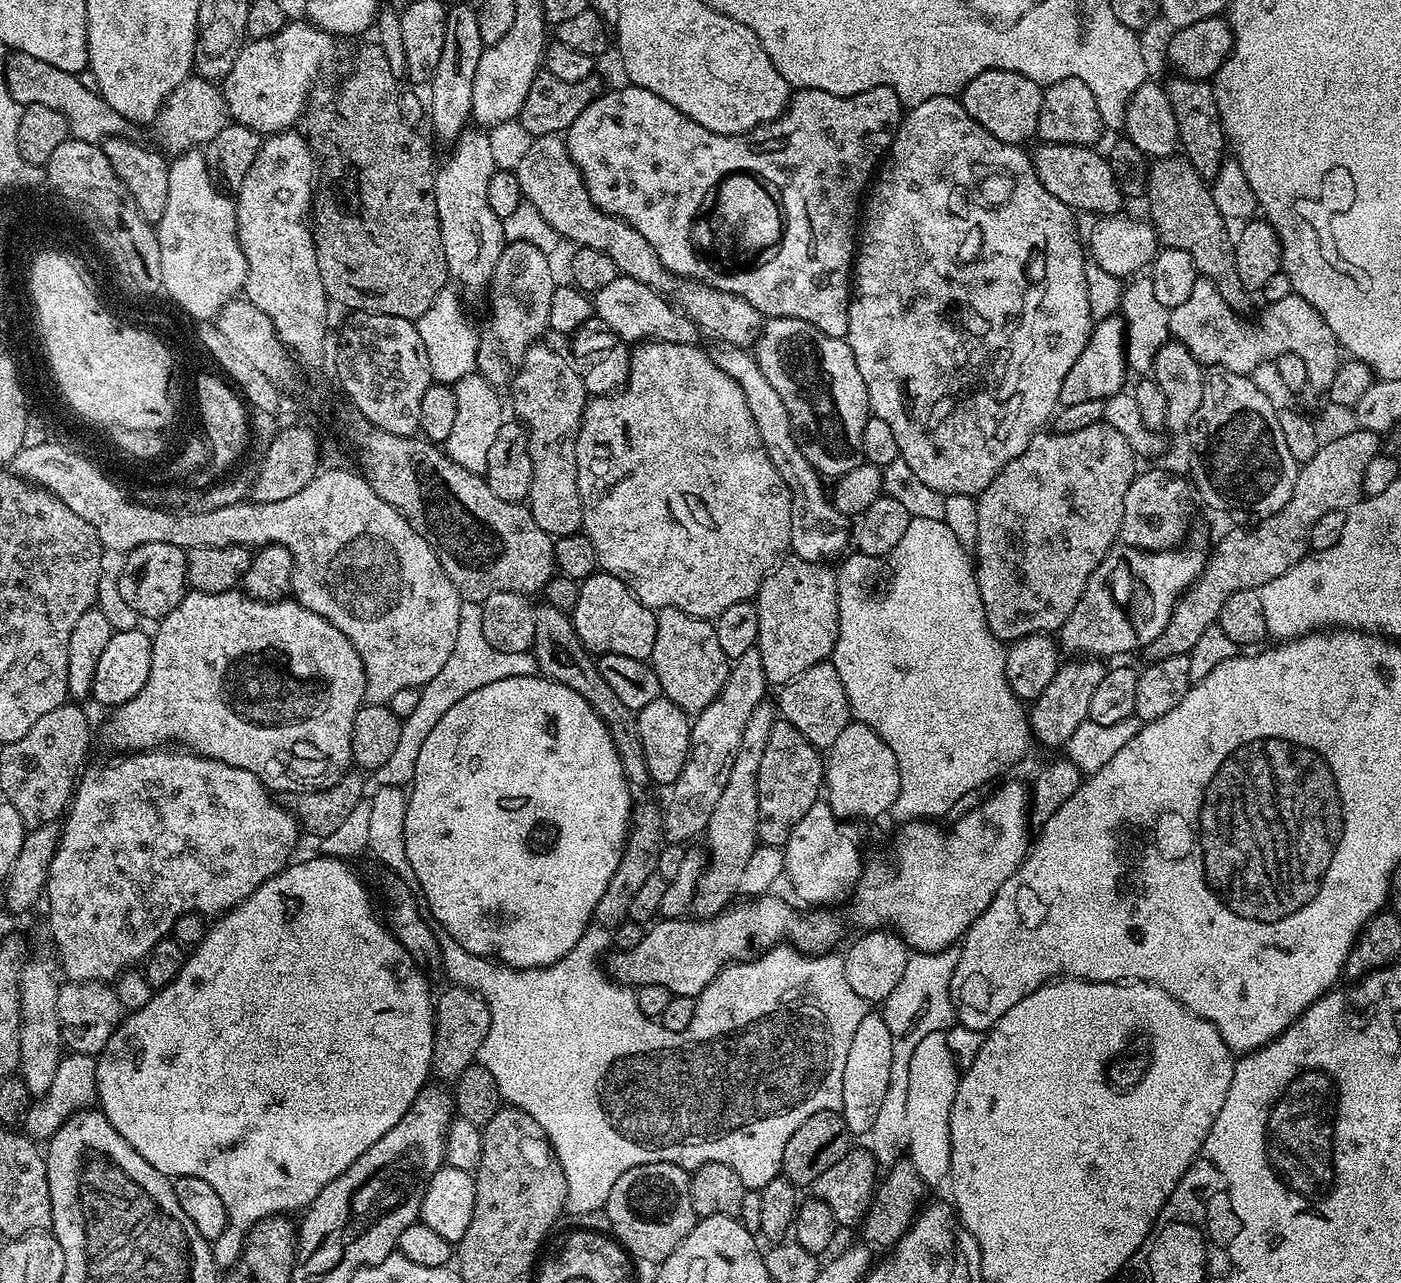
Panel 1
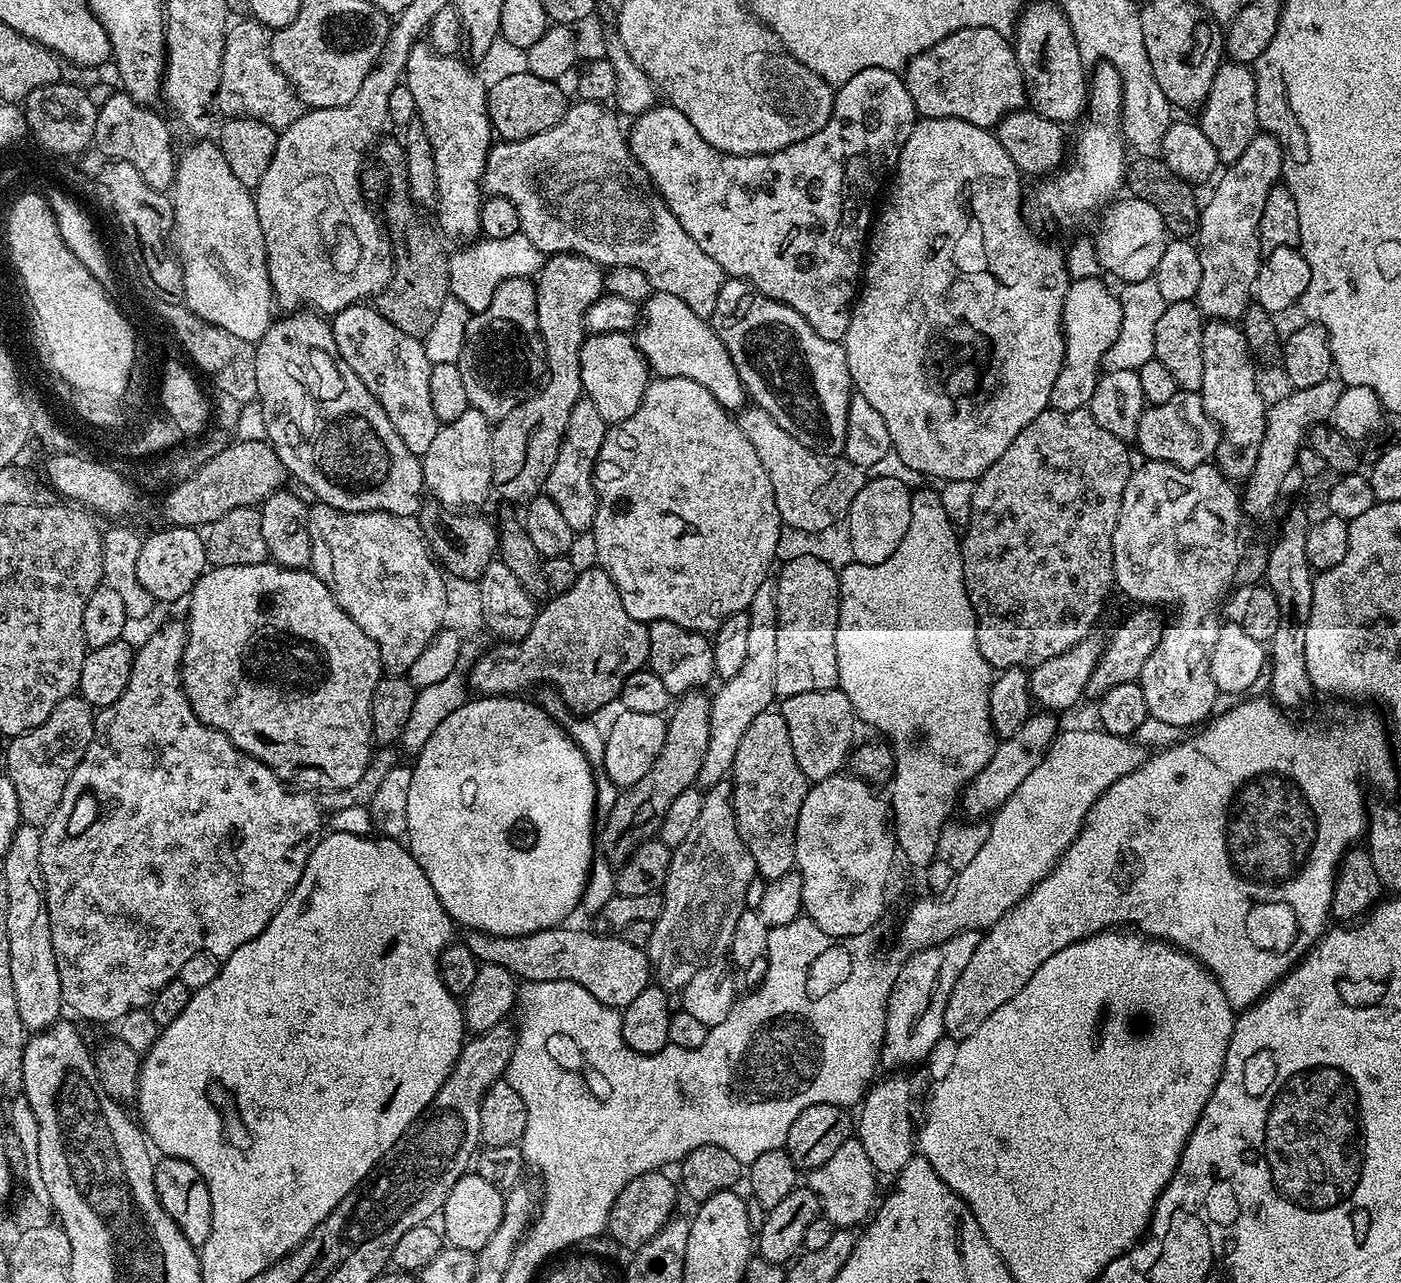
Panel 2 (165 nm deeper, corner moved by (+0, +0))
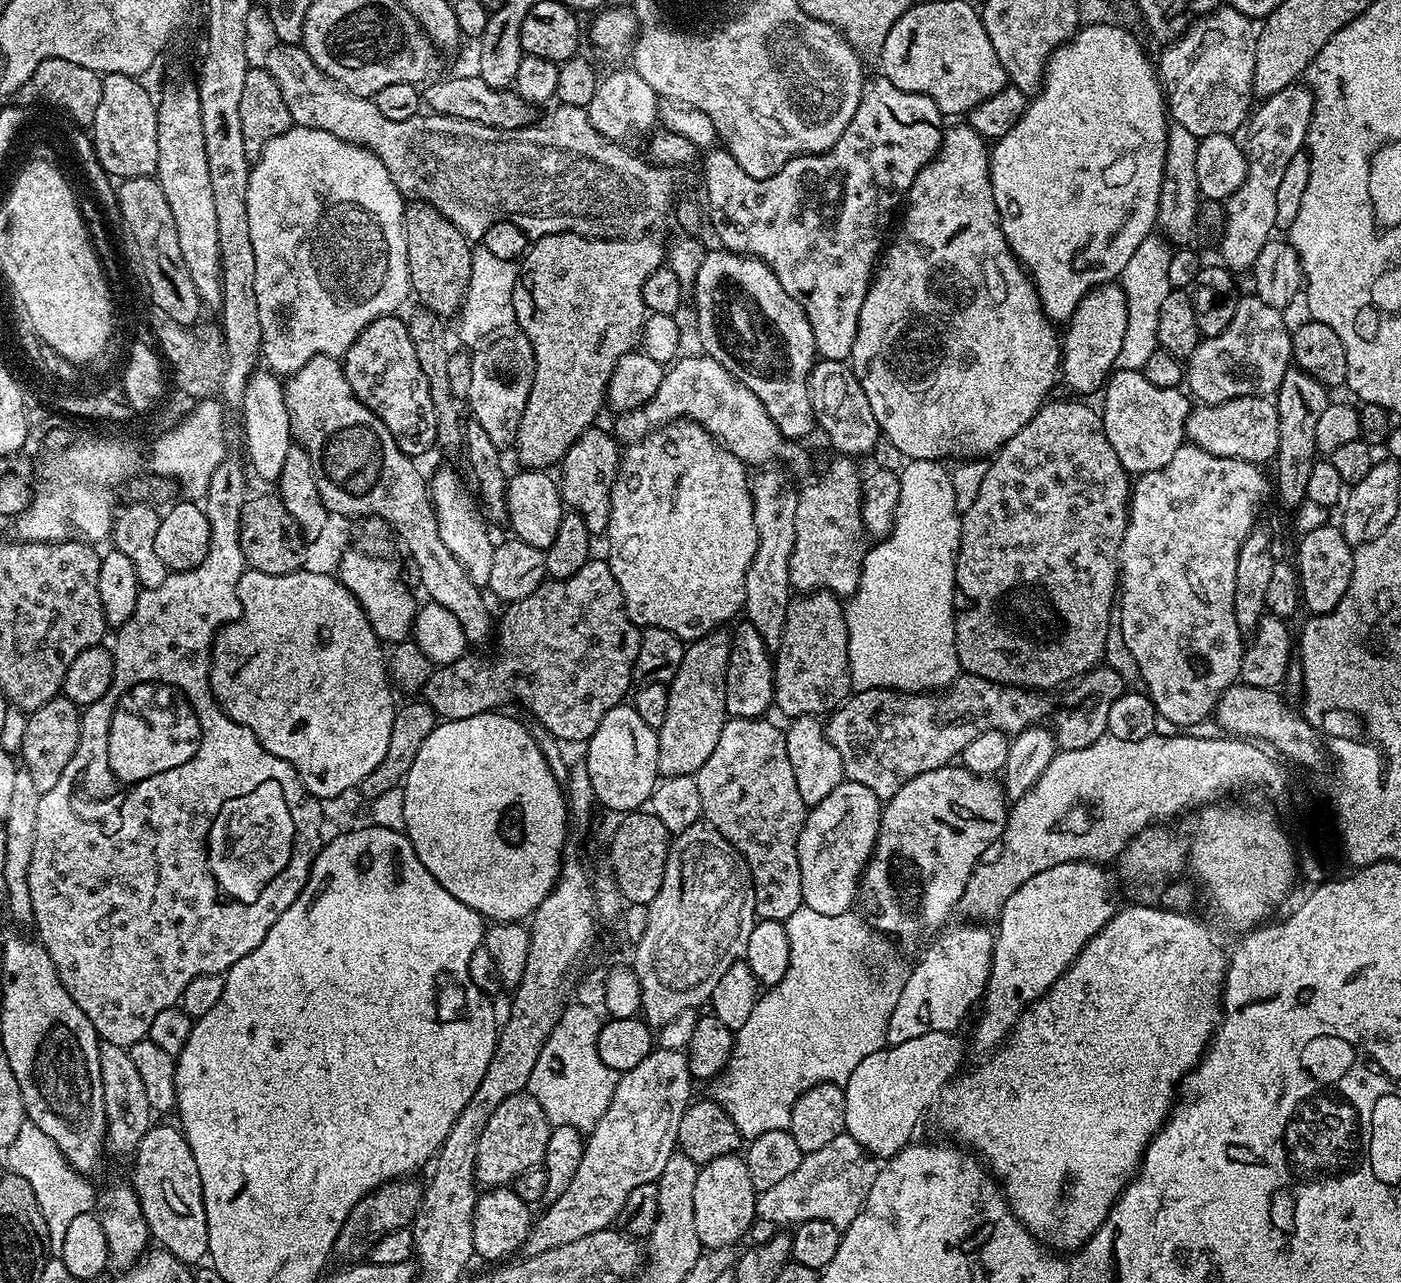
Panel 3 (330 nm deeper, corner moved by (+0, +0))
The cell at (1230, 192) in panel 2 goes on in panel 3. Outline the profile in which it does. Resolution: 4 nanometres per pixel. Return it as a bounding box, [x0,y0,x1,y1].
[1218,86,1313,274]

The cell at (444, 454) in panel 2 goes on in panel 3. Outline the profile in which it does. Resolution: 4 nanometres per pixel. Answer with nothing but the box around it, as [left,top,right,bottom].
[430,468,496,590]

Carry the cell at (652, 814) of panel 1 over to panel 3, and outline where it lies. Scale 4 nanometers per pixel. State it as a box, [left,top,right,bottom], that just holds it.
[656,630,731,777]

